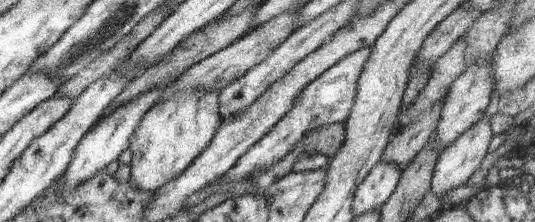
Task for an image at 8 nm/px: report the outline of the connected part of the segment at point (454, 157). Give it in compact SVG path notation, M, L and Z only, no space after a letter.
M483 116L440 152L431 179L431 190L438 198L454 187L466 184L474 171L478 171L485 155L489 153L490 141L494 137L489 121Z

